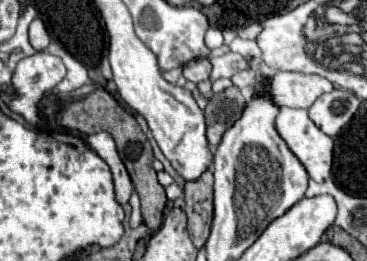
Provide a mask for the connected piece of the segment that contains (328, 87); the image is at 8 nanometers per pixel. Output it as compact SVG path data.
M275 72L271 76L259 76L263 84L259 84L259 94L271 96L277 106L291 108L309 108L321 94L331 92L333 84L315 74L301 72Z

